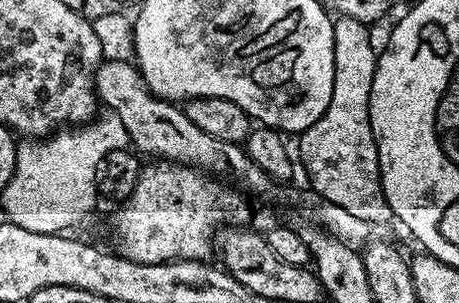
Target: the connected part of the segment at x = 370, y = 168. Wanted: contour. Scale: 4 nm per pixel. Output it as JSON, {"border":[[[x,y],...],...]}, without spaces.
{"border":[[[338,18],[333,24],[333,88],[327,109],[307,130],[300,132],[299,163],[309,174],[308,186],[347,209],[354,217],[374,225],[394,218],[391,205],[383,193],[377,143],[369,120],[371,81],[375,77],[378,52],[369,40],[370,28],[354,19]]]}

